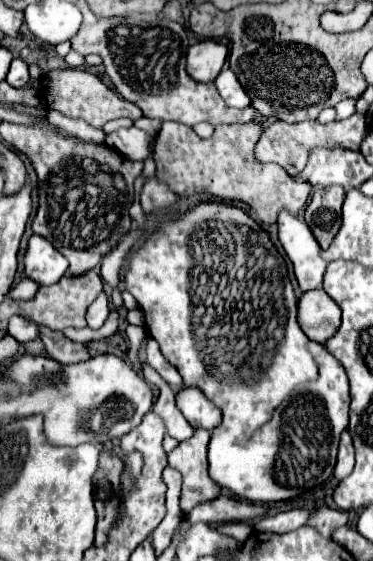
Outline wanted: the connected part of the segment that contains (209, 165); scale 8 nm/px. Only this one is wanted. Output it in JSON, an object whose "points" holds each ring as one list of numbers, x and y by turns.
{"points":[[262,121,244,125,218,125,210,139,202,139,192,127,182,123,164,123,154,141,154,161,158,181,164,181,178,197,204,195,212,201,240,201,258,213,258,221,272,225,282,209,298,215,310,195,308,183,296,183,280,165,258,163,254,159,254,145,262,133]]}

